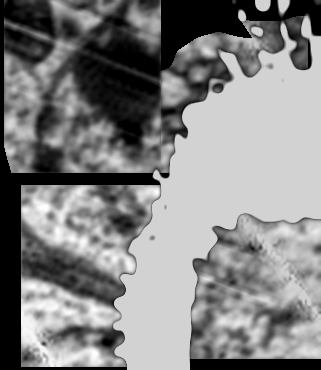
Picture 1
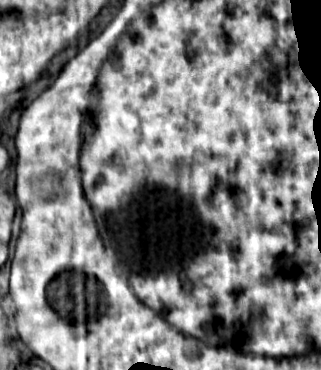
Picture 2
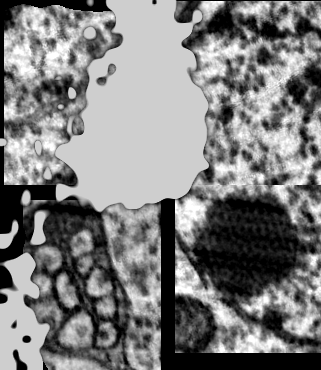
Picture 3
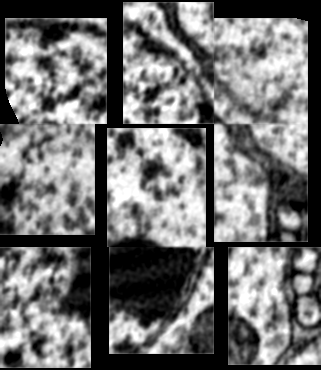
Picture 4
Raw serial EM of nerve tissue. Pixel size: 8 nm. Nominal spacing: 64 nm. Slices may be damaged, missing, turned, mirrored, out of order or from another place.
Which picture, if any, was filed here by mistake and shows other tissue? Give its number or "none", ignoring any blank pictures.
none

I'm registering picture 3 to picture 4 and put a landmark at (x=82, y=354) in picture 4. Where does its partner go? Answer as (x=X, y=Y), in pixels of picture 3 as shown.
(x=297, y=309)

